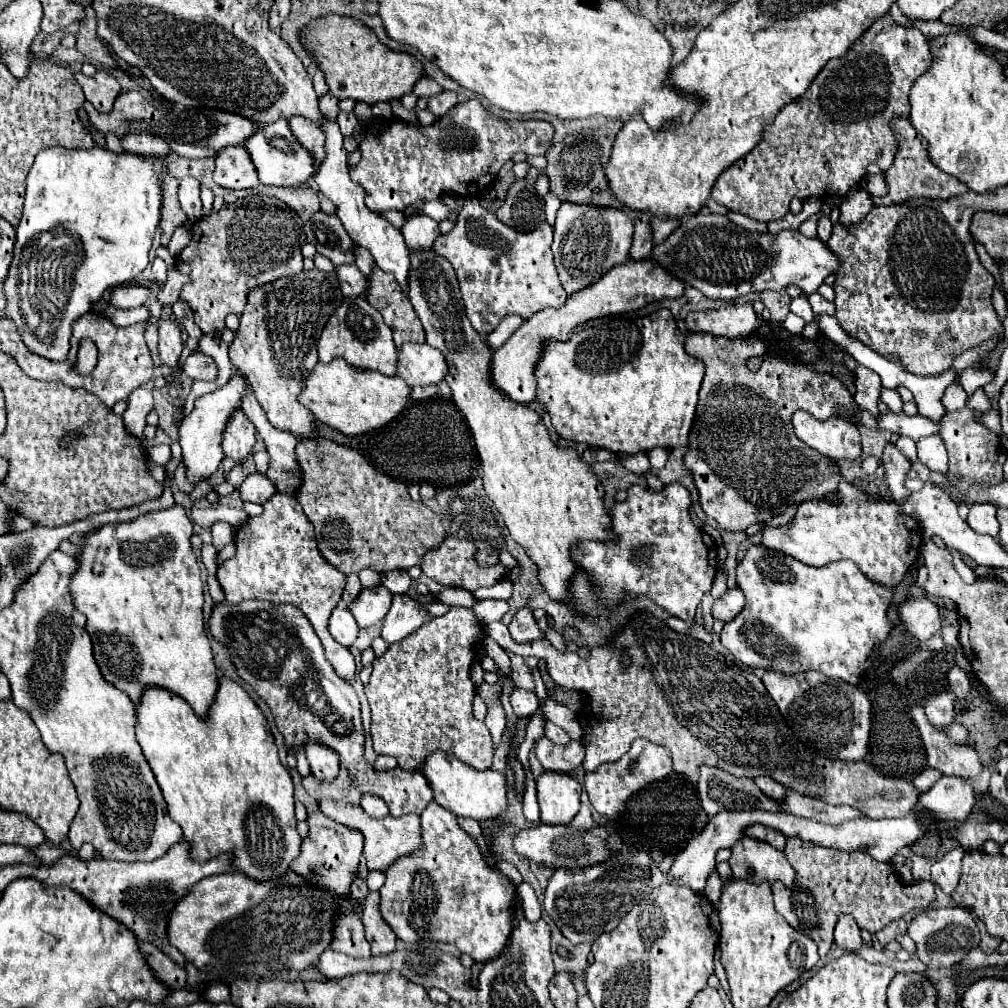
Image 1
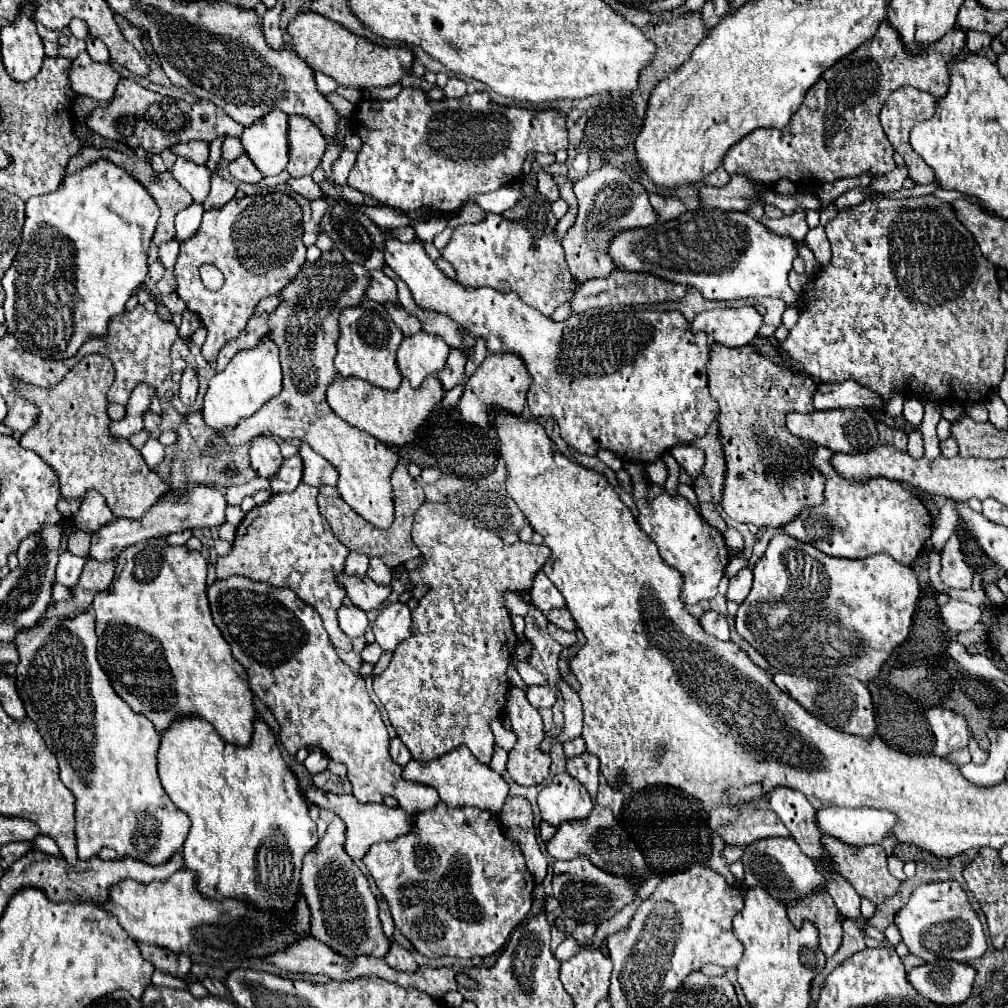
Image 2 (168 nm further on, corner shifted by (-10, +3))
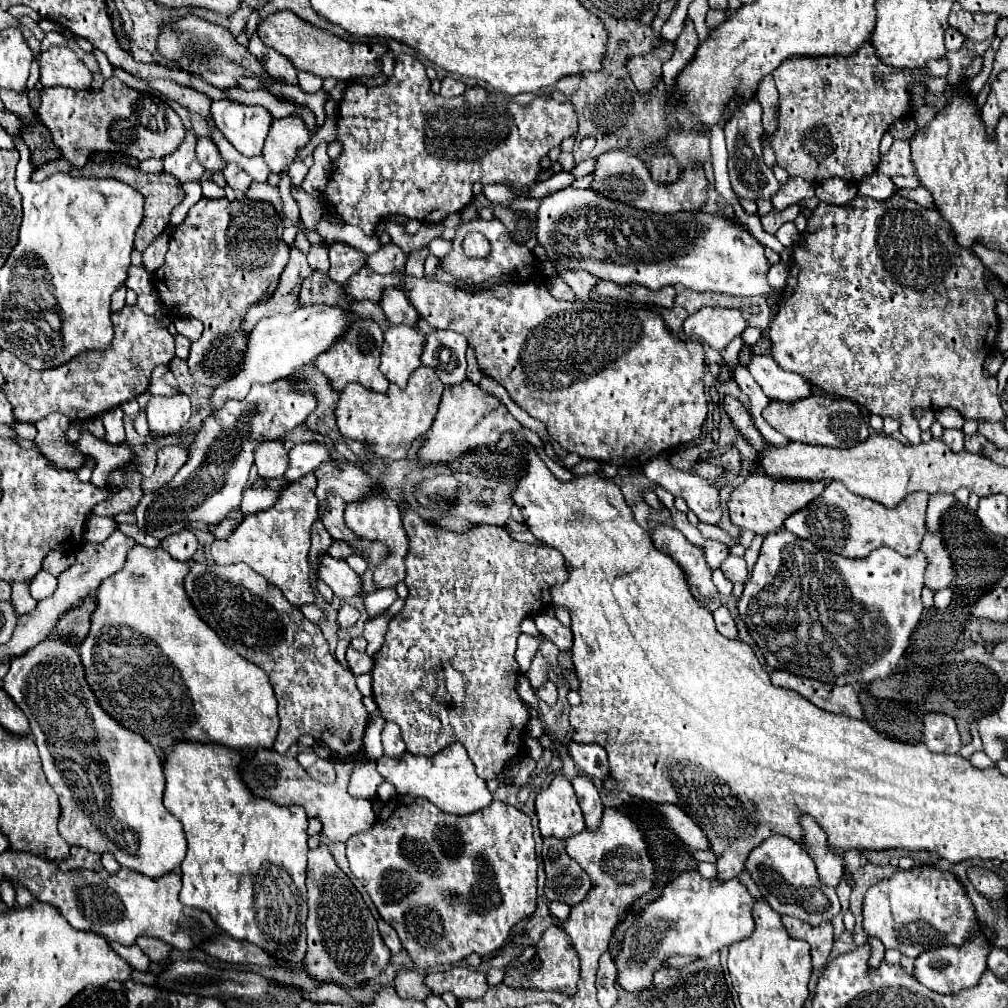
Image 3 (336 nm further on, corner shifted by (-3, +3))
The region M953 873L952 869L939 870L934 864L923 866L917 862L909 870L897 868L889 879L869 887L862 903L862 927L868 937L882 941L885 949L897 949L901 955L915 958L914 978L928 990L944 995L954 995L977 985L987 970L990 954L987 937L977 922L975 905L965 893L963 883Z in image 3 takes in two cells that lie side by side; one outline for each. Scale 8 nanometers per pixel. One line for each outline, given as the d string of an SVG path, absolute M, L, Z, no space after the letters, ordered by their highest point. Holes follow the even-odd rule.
M916 862L909 870L897 868L889 879L878 881L866 891L862 903L862 927L868 937L876 937L882 941L885 949L897 949L911 958L918 957L925 951L937 949L943 945L960 946L961 943L980 931L975 905L965 893L963 883L952 869L939 870L934 864L927 866Z
M982 931L968 938L960 946L943 945L915 957L915 970L913 976L928 990L944 995L954 995L969 987L974 987L987 970L987 957L990 954L988 940Z

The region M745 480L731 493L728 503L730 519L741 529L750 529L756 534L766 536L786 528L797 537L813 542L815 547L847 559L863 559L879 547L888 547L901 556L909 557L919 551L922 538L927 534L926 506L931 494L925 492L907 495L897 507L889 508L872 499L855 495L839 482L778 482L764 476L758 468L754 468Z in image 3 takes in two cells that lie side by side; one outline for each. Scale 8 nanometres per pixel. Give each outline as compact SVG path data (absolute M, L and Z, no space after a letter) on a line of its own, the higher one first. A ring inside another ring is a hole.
M754 468L743 484L731 493L728 507L732 523L741 529L765 535L784 528L784 522L790 515L804 509L813 499L825 490L823 482L778 482L764 476L760 469Z
M830 482L826 484L825 490L818 498L813 499L804 509L790 515L784 522L784 528L801 539L813 542L817 548L826 549L829 553L841 555L847 559L863 559L879 547L888 547L901 556L909 557L919 551L922 538L927 534L926 506L930 495L925 492L915 492L907 495L897 507L889 508L872 499L855 495L842 483Z

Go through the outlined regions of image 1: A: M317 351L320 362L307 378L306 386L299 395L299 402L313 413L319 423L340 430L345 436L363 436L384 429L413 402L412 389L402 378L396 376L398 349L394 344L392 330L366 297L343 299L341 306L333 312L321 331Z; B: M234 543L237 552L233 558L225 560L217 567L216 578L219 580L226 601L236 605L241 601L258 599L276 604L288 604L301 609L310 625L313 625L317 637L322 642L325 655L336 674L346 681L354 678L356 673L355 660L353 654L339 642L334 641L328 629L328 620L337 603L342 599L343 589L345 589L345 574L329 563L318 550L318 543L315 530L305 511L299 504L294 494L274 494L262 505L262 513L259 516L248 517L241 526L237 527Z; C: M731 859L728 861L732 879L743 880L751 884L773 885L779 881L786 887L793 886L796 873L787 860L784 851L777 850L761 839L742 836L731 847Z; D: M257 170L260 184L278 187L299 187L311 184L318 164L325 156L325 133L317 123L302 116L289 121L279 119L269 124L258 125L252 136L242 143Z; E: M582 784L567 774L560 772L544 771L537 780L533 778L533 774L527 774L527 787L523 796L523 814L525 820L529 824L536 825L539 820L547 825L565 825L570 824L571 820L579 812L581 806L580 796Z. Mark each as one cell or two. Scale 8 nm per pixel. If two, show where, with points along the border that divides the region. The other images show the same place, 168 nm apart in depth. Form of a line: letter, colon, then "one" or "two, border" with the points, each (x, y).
A: two, border (320, 361), (327, 363), (341, 357), (354, 368), (373, 369), (385, 375), (395, 375)
B: one
C: one
D: two, border (288, 121), (288, 127), (292, 135), (313, 157), (313, 161), (317, 165)
E: two, border (536, 780), (535, 797), (538, 803), (540, 819)

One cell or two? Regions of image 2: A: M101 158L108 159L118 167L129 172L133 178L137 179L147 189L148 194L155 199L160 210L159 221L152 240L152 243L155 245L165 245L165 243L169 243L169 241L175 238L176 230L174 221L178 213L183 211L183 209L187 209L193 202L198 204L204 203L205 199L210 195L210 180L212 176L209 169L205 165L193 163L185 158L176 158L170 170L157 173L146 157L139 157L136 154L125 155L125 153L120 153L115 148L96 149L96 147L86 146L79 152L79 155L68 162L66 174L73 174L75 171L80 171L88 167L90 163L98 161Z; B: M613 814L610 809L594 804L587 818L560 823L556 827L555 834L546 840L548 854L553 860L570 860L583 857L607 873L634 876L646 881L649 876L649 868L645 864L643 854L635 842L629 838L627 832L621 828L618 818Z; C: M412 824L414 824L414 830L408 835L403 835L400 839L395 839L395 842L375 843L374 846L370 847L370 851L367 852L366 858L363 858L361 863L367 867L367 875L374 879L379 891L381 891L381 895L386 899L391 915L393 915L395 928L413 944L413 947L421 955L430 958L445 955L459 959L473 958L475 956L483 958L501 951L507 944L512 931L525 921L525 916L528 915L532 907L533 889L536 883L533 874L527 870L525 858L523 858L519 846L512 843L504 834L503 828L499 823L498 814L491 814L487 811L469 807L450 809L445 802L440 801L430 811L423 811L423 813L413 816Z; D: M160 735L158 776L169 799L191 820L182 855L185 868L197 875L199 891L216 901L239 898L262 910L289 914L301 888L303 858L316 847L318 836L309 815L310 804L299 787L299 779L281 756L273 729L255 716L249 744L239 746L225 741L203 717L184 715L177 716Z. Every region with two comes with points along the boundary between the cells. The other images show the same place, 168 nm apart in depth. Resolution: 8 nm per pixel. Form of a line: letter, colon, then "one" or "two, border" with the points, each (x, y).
A: two, border (170, 170), (169, 172), (175, 180), (194, 201)
B: one
C: one
D: one

